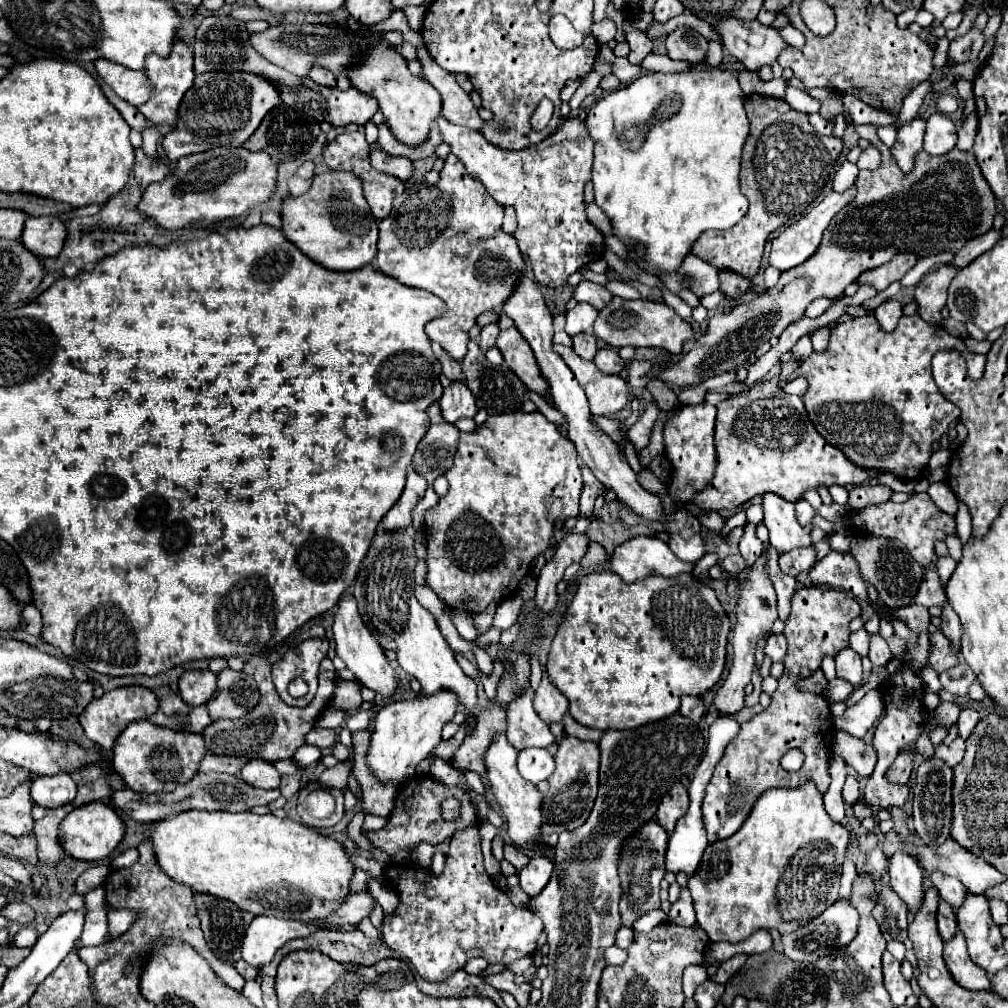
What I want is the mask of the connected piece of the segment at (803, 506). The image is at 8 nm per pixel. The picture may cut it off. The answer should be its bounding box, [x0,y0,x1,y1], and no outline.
[795,499,815,525]

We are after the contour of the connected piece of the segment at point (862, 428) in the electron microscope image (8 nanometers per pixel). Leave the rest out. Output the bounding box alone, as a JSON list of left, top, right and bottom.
[789,315,985,481]

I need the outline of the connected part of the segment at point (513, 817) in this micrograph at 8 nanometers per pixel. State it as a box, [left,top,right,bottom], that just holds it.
[485,735,547,855]

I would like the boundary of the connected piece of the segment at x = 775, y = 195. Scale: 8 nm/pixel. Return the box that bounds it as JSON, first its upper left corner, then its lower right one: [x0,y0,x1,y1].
[693,95,841,277]

